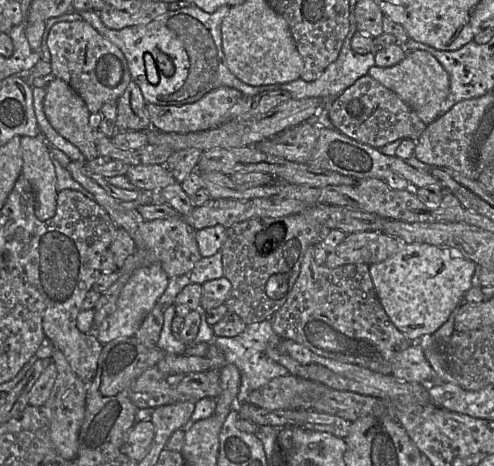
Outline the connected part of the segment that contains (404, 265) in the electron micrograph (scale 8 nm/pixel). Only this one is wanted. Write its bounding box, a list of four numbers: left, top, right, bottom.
[369,243,477,341]

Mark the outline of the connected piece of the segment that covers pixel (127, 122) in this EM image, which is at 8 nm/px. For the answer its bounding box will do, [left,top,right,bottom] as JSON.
[116,80,152,132]

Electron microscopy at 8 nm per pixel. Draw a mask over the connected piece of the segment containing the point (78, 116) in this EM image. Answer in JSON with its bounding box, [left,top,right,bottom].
[44,78,98,162]

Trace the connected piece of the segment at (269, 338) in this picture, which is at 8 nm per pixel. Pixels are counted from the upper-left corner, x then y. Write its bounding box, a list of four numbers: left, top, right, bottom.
[213,319,289,404]

